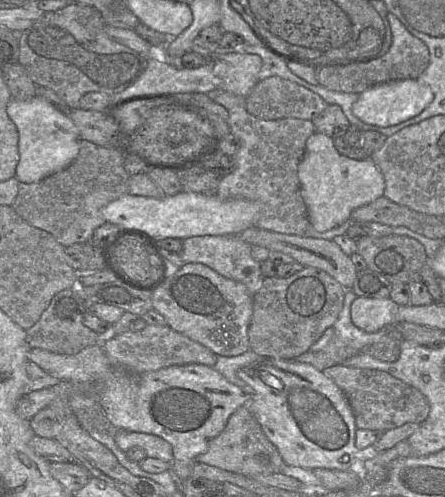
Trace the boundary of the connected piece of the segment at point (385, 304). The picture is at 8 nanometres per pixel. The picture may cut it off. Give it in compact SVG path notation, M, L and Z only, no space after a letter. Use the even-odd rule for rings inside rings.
M356 297L351 304L351 321L359 329L373 333L397 324L399 305L391 298Z

